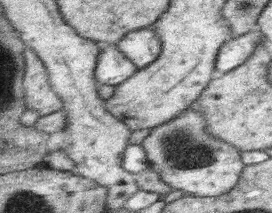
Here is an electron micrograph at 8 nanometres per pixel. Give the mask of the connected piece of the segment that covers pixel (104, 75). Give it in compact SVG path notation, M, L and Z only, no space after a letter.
M118 47L106 48L98 58L97 80L100 85L117 86L132 78L138 70L139 67Z

